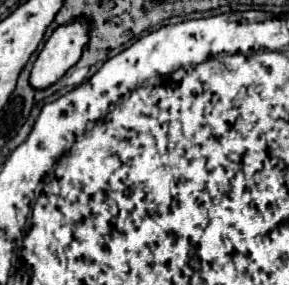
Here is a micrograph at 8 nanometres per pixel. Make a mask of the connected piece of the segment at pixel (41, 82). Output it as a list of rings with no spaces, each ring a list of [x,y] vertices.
[[[84,18],[72,20],[66,26],[58,26],[34,62],[30,86],[44,90],[52,86],[58,78],[62,78],[66,70],[80,60],[82,48],[86,46],[88,38],[90,22]]]

